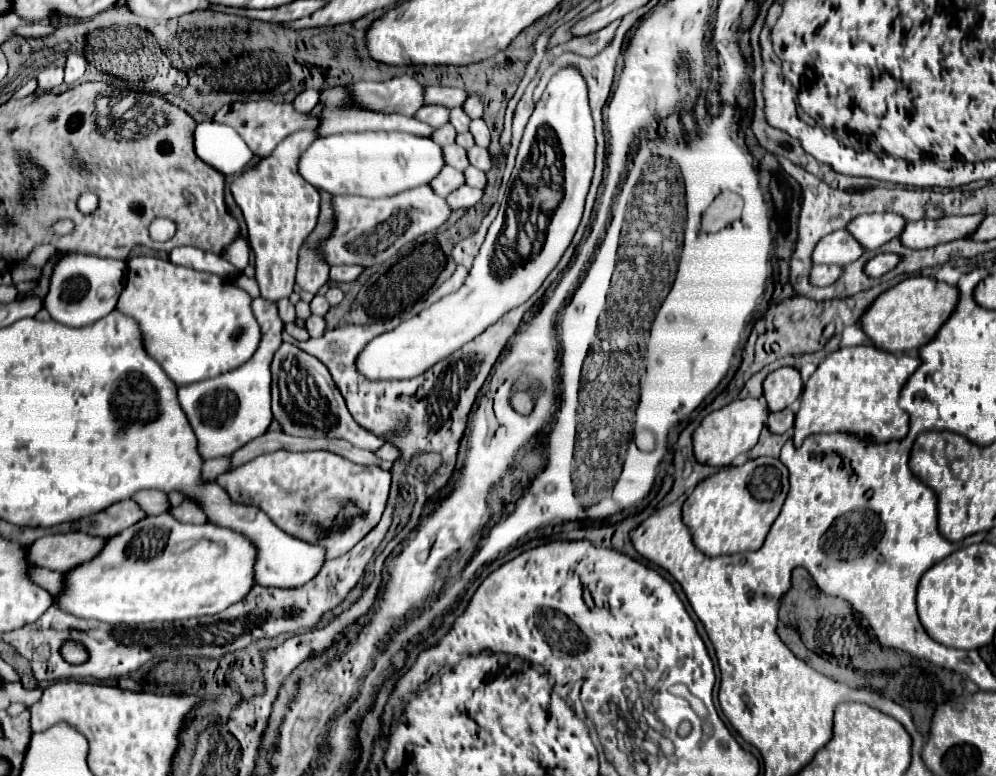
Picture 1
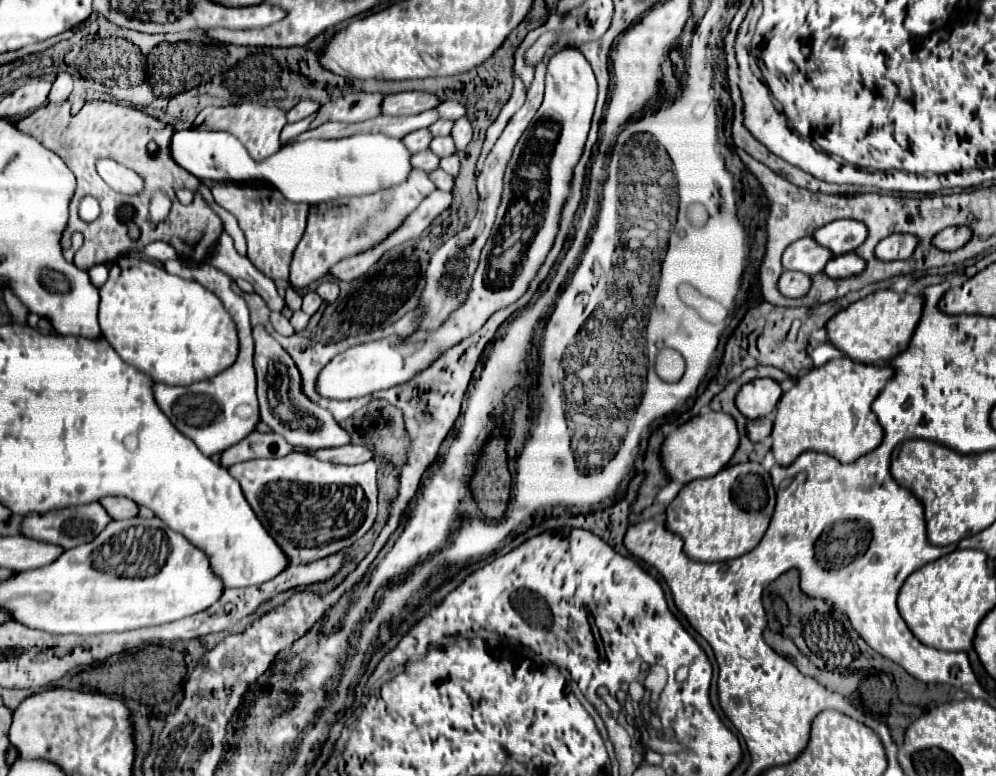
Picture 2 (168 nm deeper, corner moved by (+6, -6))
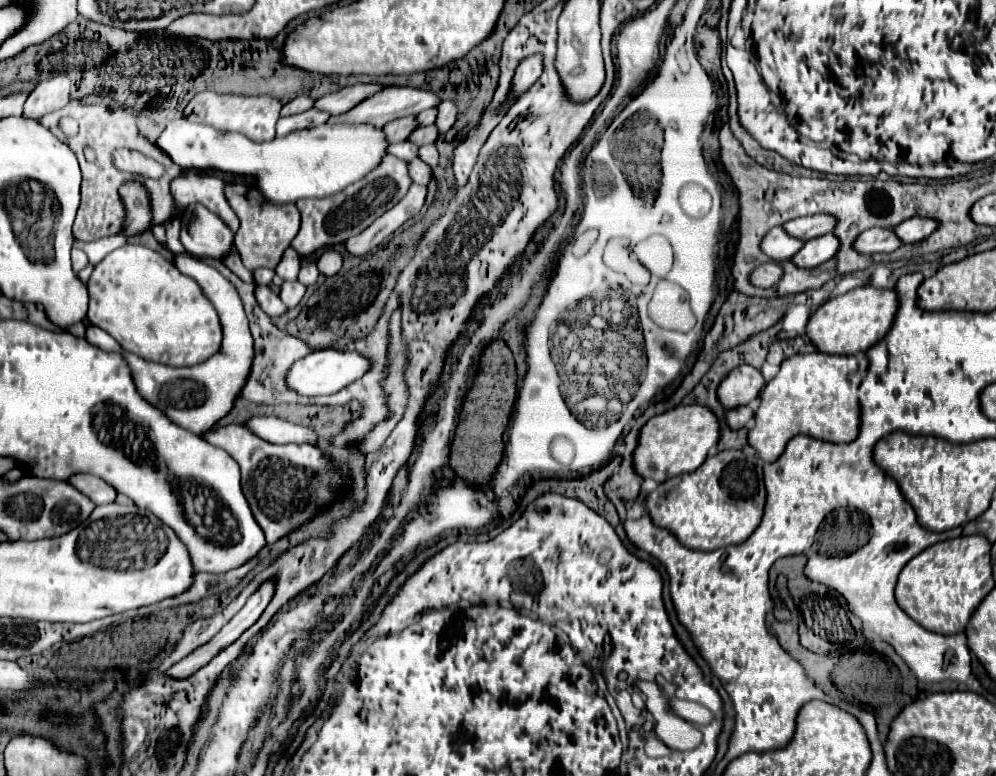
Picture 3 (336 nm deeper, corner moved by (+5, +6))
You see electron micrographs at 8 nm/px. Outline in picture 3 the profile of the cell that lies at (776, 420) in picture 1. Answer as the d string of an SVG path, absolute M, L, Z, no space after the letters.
M739 406L739 408L727 412L727 424L729 424L733 430L745 428L745 426L753 420L753 414L755 414L753 408L749 408L749 406Z

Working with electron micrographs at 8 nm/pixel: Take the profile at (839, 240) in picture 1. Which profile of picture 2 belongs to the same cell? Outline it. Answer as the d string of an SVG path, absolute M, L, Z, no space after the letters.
M808 236L796 240L794 244L790 244L790 248L786 248L786 252L782 254L782 268L816 276L822 272L822 268L832 256L834 254L830 250L814 244L812 236Z

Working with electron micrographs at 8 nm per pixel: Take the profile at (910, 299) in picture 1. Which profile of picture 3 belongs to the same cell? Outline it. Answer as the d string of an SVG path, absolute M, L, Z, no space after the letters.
M861 286L849 290L847 294L833 296L821 308L813 312L807 324L807 334L819 352L827 354L855 354L867 352L879 340L887 336L893 326L895 314L899 310L899 294L895 288L875 288Z

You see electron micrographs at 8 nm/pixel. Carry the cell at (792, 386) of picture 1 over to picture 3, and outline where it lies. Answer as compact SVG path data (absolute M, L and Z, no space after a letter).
M751 366L735 368L735 372L731 372L731 376L723 380L723 384L719 384L719 400L729 410L737 406L745 406L751 400L759 398L765 384L767 380L757 368L751 368Z

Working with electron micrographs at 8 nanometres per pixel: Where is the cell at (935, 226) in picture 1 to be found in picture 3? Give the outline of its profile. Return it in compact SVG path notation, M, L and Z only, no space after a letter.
M871 228L859 236L855 242L855 248L861 254L875 254L875 252L893 252L901 246L903 242L899 236L893 232L893 228Z

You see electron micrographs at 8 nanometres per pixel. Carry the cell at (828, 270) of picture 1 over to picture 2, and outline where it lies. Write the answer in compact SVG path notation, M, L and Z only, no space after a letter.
M782 272L778 292L786 298L802 298L810 290L810 276L800 272Z

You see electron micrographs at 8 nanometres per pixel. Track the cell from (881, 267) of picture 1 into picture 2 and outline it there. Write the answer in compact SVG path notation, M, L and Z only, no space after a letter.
M846 252L842 256L834 256L834 260L830 260L830 264L826 264L824 274L832 276L832 278L848 278L848 276L856 276L864 270L864 260L860 256L856 256L854 252Z

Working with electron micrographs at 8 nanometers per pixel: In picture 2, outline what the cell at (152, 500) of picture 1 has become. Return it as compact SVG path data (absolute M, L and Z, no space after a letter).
M106 496L100 500L102 508L106 508L106 512L114 518L114 520L124 520L124 518L134 518L138 514L138 506L128 500L128 498L114 498L114 496Z

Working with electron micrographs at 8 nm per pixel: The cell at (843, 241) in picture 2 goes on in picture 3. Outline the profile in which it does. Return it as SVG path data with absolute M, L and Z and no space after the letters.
M815 214L815 216L807 216L807 218L795 218L795 220L789 220L787 224L783 224L783 228L791 236L801 238L805 242L833 232L835 226L837 226L837 220L835 220L835 216L829 216L829 214Z

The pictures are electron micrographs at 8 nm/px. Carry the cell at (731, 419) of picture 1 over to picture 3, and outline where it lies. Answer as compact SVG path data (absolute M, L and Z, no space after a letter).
M701 404L677 406L661 416L653 416L641 430L639 446L635 450L635 470L643 478L653 478L655 482L665 482L673 476L697 470L709 456L709 452L719 444L721 424L715 412Z

